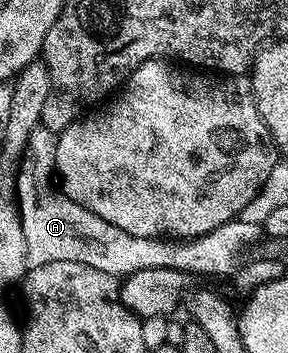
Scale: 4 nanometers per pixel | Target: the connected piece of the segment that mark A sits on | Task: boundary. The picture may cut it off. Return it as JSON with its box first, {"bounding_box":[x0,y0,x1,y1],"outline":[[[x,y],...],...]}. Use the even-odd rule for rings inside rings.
{"bounding_box":[17,127,262,279],"outline":[[[38,127],[17,166],[17,206],[23,223],[23,239],[27,239],[30,266],[83,263],[119,279],[143,268],[173,268],[192,275],[203,273],[207,277],[228,278],[242,264],[241,252],[248,245],[256,246],[262,240],[262,226],[240,219],[231,219],[215,227],[215,231],[199,233],[188,239],[140,237],[123,231],[123,227],[107,223],[107,219],[87,211],[87,207],[79,207],[77,201],[72,201],[69,194],[62,191],[55,163],[58,144],[58,134]]]}

